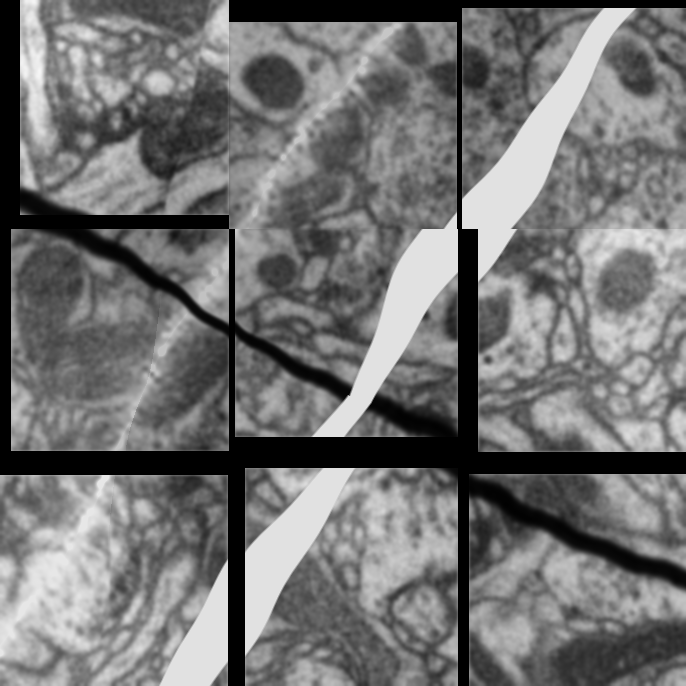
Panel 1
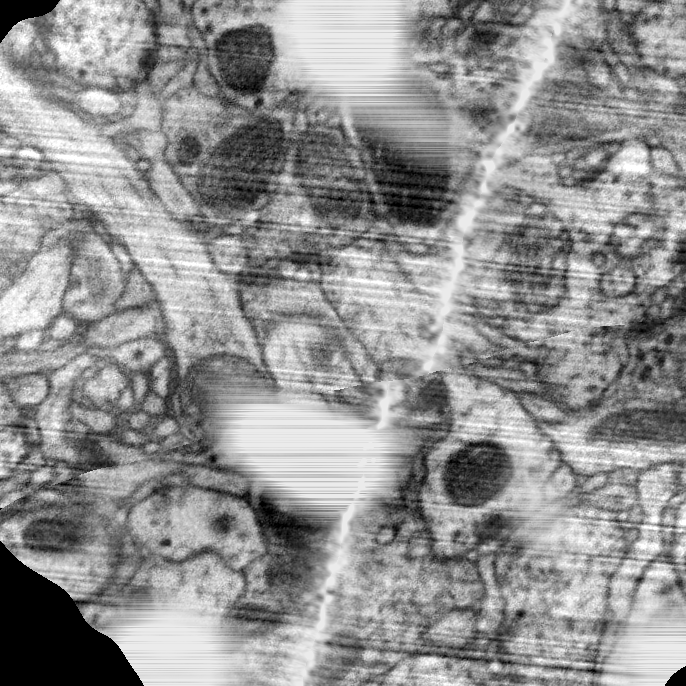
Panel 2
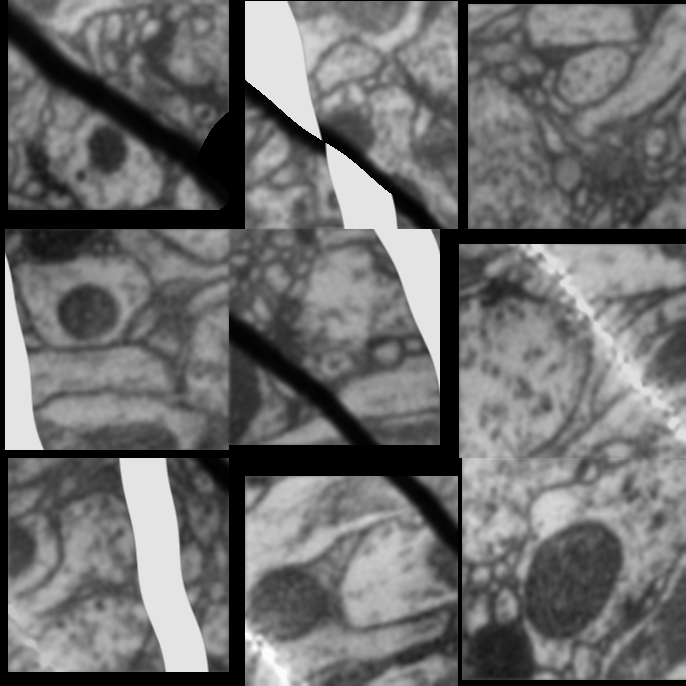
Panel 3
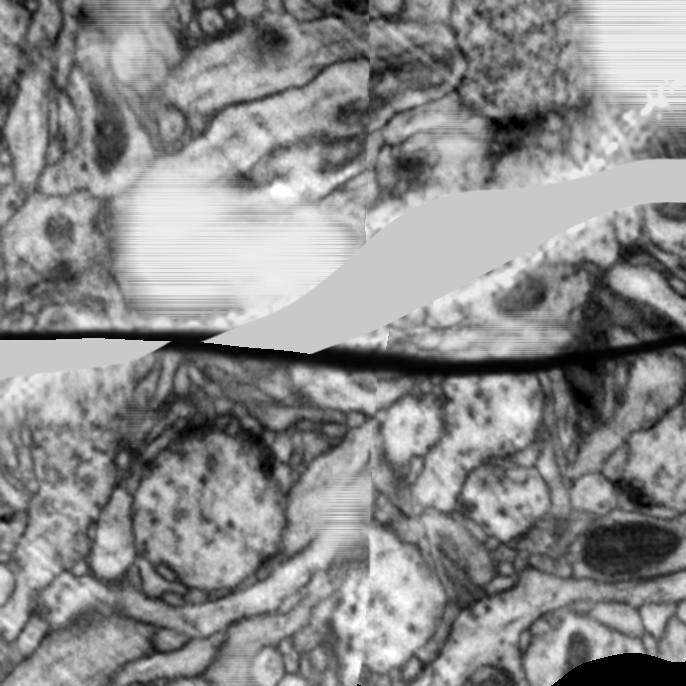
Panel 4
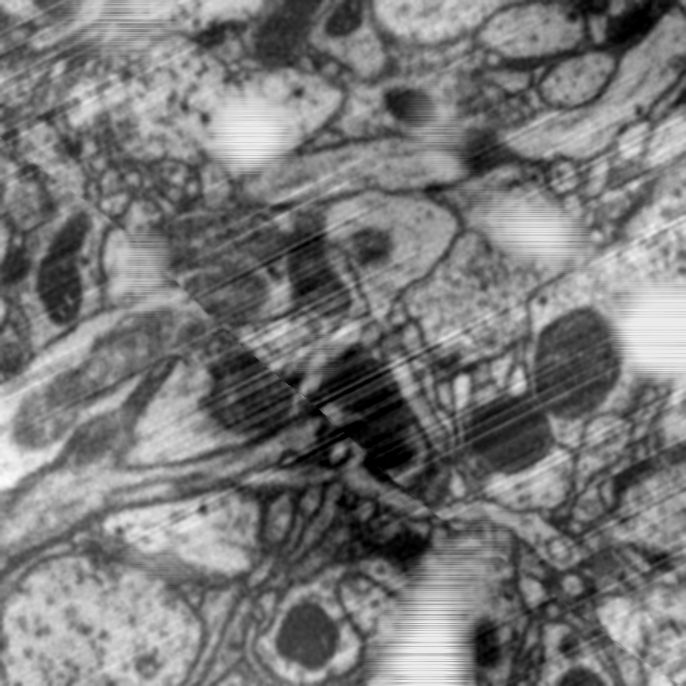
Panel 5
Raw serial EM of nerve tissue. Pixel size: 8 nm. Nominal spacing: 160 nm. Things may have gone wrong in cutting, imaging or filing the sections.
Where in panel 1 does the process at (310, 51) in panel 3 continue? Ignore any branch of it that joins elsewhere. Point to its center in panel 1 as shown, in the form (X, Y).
(220, 206)

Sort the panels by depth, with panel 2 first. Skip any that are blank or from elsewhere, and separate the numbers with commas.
2, 1, 4, 3, 5

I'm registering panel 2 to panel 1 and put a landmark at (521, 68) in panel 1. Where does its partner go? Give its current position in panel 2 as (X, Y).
(380, 676)

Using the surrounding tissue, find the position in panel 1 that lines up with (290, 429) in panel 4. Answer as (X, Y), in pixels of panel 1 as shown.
(167, 490)

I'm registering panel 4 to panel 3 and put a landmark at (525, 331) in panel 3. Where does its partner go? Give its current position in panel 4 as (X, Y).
(224, 454)

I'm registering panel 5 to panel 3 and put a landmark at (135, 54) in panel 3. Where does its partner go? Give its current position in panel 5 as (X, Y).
(614, 523)

